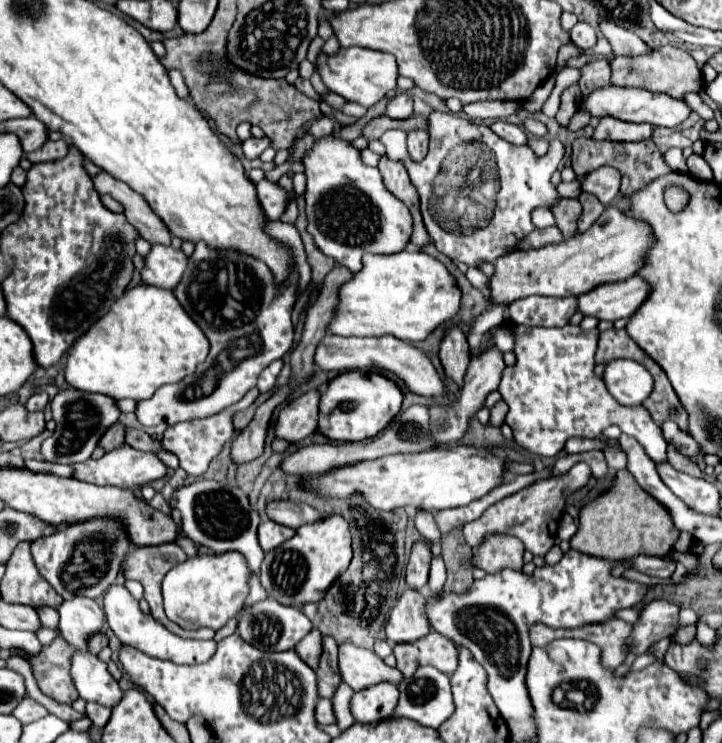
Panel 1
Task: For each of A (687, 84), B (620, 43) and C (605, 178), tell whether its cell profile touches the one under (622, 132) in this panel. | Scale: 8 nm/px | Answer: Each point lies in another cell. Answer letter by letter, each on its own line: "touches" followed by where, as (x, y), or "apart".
A: apart
B: apart
C: apart

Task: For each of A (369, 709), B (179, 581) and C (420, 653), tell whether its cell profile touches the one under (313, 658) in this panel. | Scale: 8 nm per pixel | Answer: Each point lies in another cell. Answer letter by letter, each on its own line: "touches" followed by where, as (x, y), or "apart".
A: apart
B: apart
C: apart

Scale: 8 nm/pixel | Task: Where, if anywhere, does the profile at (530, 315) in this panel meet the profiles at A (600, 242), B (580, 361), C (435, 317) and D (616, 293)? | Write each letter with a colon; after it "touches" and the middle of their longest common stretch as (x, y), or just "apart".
A: touches (542, 295)
B: touches (538, 326)
C: apart
D: touches (575, 304)

